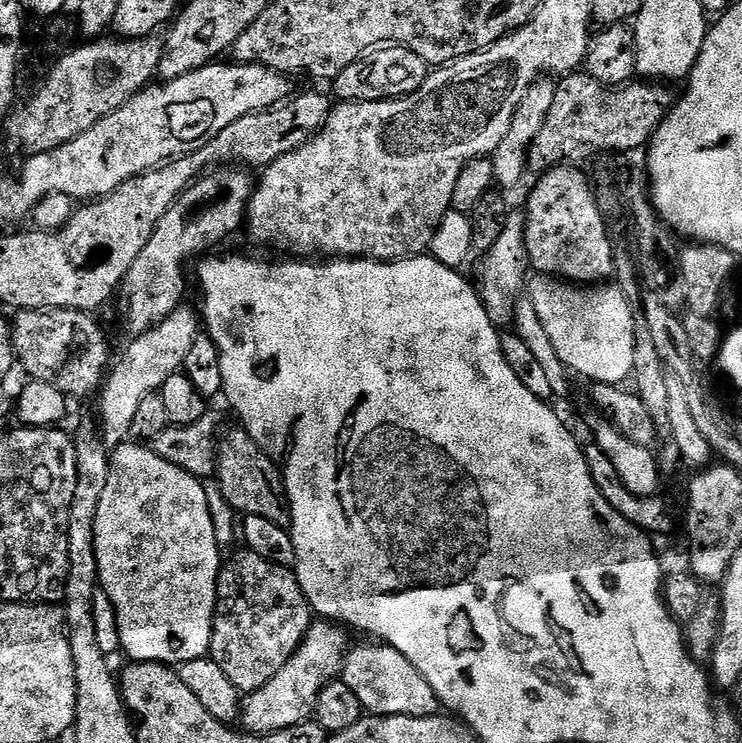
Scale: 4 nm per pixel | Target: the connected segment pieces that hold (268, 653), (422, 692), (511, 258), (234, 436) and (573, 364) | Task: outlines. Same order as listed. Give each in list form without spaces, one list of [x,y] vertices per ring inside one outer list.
[[[241,550],[232,561],[225,563],[216,579],[216,613],[212,619],[210,659],[222,666],[222,674],[234,682],[242,694],[257,692],[298,650],[305,634],[314,623],[314,613],[304,596],[295,571],[291,567],[275,564],[258,554]]]
[[[368,642],[349,647],[344,655],[342,678],[354,694],[358,694],[358,702],[362,702],[365,713],[373,716],[409,716],[410,718],[426,718],[437,715],[441,711],[440,700],[434,694],[430,682],[418,674],[418,670],[398,650],[383,642]]]
[[[523,209],[512,210],[508,214],[506,212],[502,234],[499,235],[498,242],[488,253],[483,253],[476,258],[478,260],[474,266],[476,276],[474,287],[492,324],[495,324],[498,328],[507,327],[511,323],[514,307],[518,302],[516,296],[519,290],[521,293],[524,286],[524,273],[527,271],[529,273],[530,270],[528,251],[525,248],[526,220],[527,213]]]
[[[235,427],[223,433],[217,445],[216,481],[223,496],[237,513],[269,518],[276,525],[288,528],[291,512],[285,497],[278,491],[282,480],[275,459],[258,447],[243,427]]]
[[[543,274],[533,275],[526,284],[527,301],[532,304],[538,319],[545,327],[550,342],[557,352],[558,358],[568,370],[577,372],[580,376],[589,376],[589,381],[619,385],[622,380],[633,375],[634,346],[636,345],[637,317],[632,317],[633,305],[628,303],[624,291],[618,286],[577,286],[572,282],[565,282],[555,276]]]

